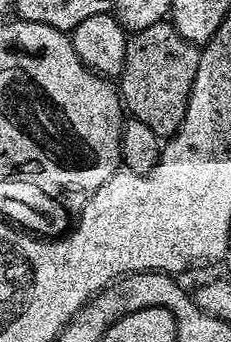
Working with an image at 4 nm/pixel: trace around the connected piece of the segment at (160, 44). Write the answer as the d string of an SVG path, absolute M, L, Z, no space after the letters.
M169 21L133 32L126 41L126 56L120 74L120 98L125 110L133 118L144 121L144 125L148 125L148 129L159 137L176 134L178 126L184 121L201 56L199 44L189 43L180 37Z

